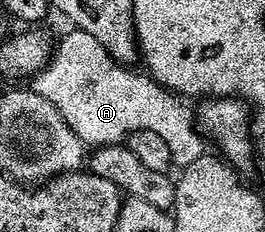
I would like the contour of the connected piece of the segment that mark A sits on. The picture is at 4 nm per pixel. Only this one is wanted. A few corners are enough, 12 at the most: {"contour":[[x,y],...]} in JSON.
{"contour":[[73,30],[30,89],[84,144],[153,131],[205,155],[187,102]]}

